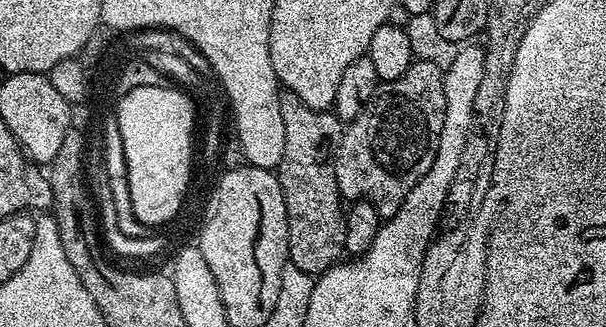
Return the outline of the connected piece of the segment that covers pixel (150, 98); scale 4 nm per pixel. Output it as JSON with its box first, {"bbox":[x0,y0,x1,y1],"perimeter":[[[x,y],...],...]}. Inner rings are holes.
{"bbox":[116,85,196,228],"perimeter":[[[173,85],[166,87],[140,87],[134,88],[127,94],[119,97],[116,113],[120,124],[120,140],[124,140],[124,160],[128,160],[128,188],[132,191],[132,208],[136,212],[136,220],[140,220],[146,226],[157,228],[165,222],[170,222],[182,210],[182,201],[186,198],[186,189],[190,186],[190,157],[196,154],[196,126],[194,130],[194,106],[190,103],[191,95],[175,88]]]}

